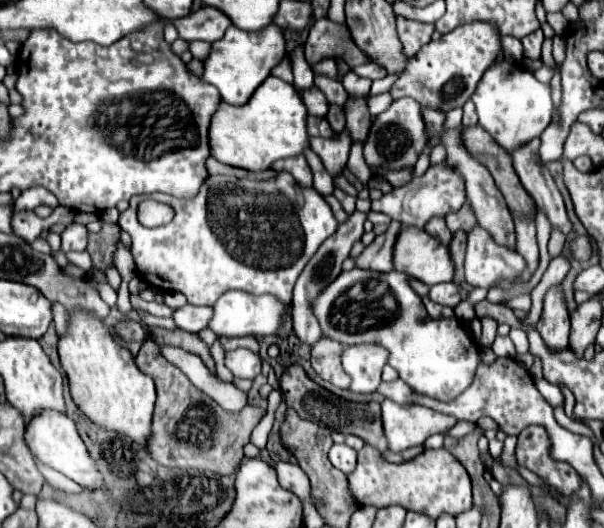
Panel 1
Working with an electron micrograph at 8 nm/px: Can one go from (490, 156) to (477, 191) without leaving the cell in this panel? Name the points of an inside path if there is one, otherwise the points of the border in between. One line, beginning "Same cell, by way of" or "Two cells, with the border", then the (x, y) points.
Two cells, with the border (470, 155), (486, 166), (499, 190)

